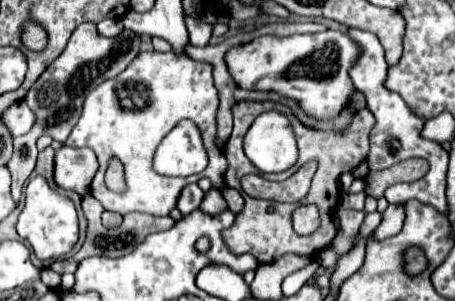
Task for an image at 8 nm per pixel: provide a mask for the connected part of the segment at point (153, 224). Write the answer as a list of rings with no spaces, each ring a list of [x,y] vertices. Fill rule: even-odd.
[[[86,194],[86,196],[82,198],[82,210],[84,210],[84,216],[88,218],[88,236],[86,236],[86,242],[84,242],[84,246],[82,246],[76,254],[72,254],[70,258],[52,262],[50,268],[56,270],[58,274],[76,272],[78,264],[80,264],[84,258],[88,258],[88,256],[96,256],[96,254],[122,256],[122,254],[128,254],[128,252],[132,252],[132,250],[140,244],[142,238],[146,238],[146,236],[150,236],[150,234],[154,234],[154,232],[160,232],[160,230],[168,230],[168,228],[172,228],[172,226],[176,224],[170,216],[166,216],[166,218],[156,218],[156,216],[150,216],[150,214],[128,214],[128,218],[124,218],[124,222],[122,222],[118,228],[108,230],[108,228],[104,228],[102,222],[100,222],[100,214],[104,212],[104,210],[102,210],[102,204],[100,204],[94,196],[90,196],[90,194]]]

